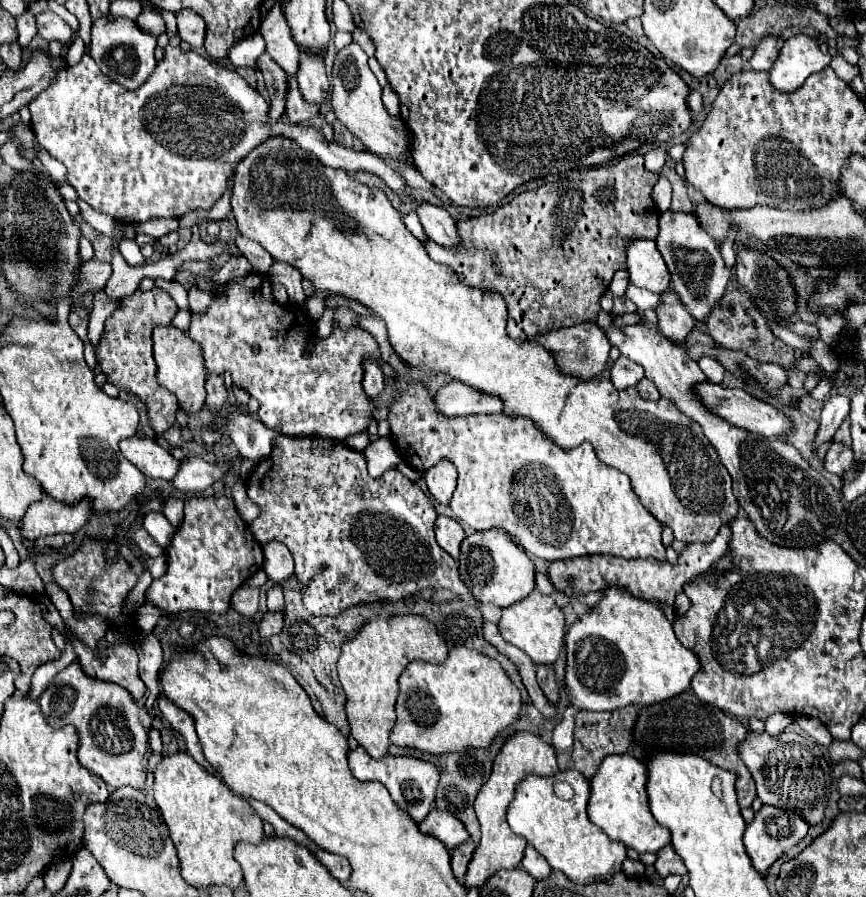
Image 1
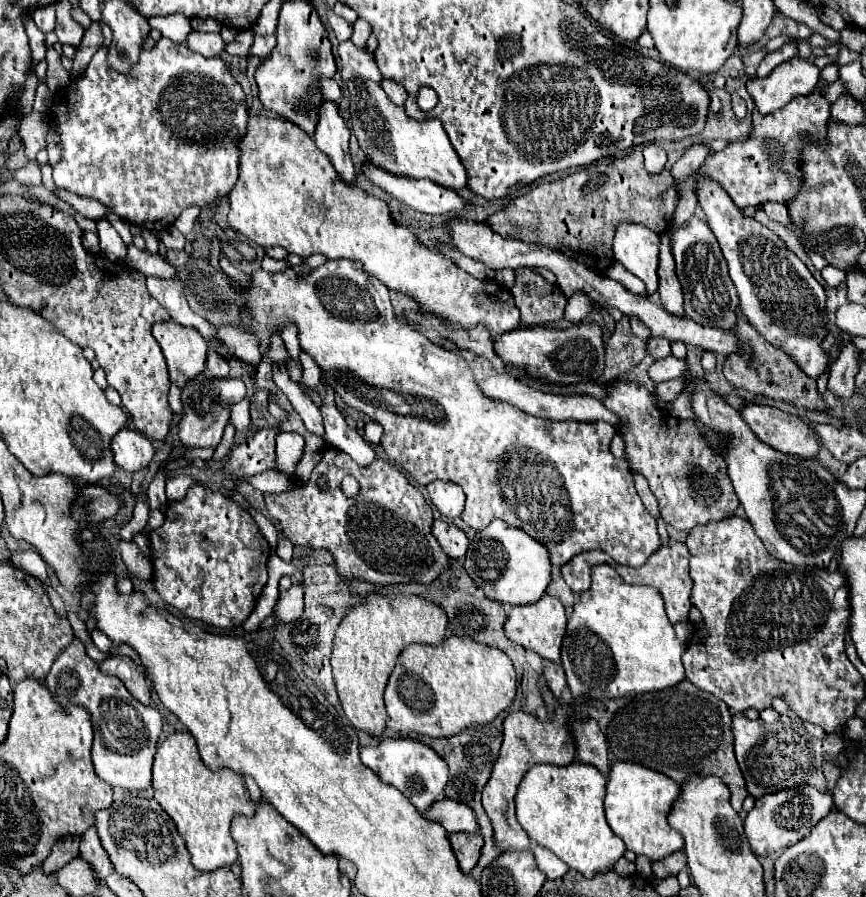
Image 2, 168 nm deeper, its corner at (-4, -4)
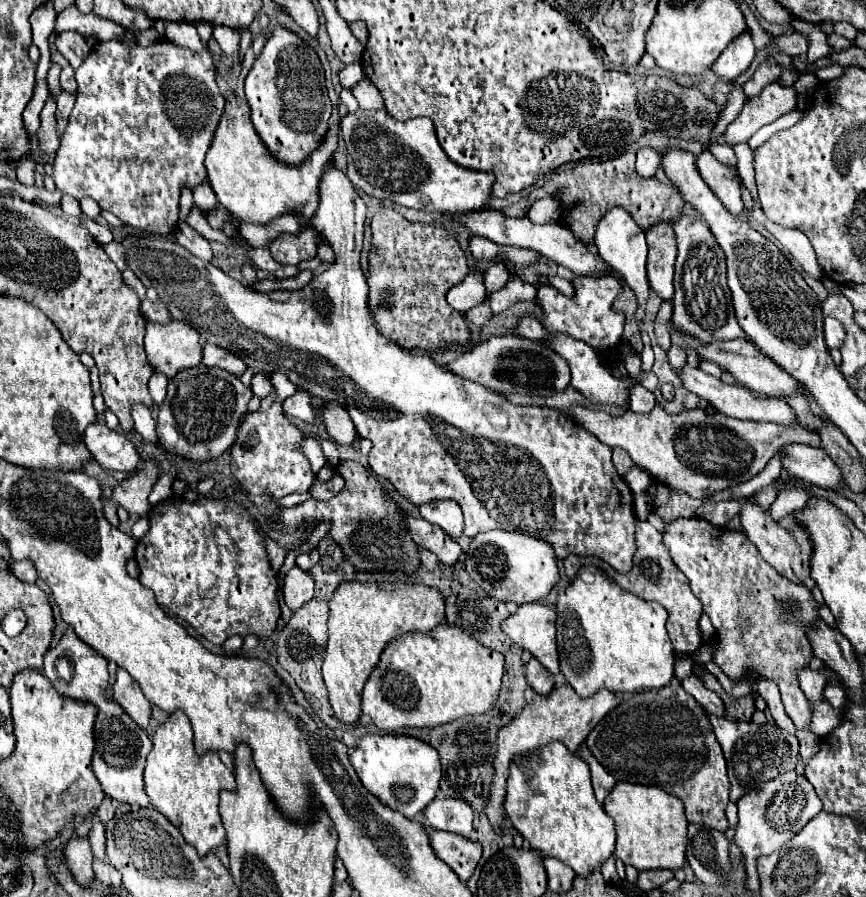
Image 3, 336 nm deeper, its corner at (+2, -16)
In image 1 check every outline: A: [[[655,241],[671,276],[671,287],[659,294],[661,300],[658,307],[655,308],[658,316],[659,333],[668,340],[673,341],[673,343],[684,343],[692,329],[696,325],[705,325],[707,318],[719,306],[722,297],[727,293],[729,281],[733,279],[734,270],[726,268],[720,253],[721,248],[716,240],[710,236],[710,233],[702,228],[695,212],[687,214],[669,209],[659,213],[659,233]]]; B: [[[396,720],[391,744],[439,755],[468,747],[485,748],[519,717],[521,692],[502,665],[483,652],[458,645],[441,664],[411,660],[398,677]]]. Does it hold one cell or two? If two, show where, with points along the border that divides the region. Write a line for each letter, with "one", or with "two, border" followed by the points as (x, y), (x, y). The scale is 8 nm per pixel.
A: two, border (672, 286), (685, 309), (693, 318), (695, 325)
B: one

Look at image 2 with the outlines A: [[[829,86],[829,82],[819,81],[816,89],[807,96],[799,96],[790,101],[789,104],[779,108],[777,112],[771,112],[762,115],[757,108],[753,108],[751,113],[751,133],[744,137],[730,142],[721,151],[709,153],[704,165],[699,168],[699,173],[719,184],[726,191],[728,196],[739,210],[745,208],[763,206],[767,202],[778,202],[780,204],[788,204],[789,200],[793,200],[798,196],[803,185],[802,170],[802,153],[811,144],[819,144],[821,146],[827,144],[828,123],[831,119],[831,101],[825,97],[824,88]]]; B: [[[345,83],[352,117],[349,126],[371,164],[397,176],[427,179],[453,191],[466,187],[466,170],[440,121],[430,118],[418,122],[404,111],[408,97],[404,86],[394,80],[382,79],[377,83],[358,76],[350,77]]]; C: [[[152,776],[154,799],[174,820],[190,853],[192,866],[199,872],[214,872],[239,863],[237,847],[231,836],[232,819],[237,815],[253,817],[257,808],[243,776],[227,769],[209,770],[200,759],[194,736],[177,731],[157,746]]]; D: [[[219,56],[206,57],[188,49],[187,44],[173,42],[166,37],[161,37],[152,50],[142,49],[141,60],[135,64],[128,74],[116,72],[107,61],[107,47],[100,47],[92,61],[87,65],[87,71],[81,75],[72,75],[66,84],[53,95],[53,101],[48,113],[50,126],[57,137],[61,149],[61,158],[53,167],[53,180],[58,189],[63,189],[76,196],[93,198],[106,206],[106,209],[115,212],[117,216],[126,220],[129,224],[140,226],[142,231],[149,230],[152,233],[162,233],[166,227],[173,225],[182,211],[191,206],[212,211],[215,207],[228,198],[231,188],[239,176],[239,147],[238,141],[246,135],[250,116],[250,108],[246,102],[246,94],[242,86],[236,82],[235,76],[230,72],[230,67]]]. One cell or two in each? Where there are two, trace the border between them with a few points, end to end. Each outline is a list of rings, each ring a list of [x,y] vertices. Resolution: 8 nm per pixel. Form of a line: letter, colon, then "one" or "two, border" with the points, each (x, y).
A: one
B: two, border (380, 83), (383, 92), (402, 107)
C: one
D: one

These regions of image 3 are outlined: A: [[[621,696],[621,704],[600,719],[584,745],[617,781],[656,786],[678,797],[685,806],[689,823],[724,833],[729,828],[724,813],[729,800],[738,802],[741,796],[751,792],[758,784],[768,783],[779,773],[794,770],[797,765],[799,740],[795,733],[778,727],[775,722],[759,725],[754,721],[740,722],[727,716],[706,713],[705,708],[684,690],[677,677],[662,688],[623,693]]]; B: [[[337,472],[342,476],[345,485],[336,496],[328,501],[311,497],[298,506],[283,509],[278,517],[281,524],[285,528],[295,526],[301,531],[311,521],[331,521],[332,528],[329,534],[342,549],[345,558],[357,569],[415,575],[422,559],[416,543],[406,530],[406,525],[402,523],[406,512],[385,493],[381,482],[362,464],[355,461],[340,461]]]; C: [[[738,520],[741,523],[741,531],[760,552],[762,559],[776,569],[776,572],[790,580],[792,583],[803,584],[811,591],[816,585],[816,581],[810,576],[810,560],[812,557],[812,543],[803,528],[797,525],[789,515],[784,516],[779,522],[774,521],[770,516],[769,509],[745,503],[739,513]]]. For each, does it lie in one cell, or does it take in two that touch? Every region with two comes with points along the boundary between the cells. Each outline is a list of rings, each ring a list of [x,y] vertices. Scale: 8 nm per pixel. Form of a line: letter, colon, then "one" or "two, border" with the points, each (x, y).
A: two, border (707, 713), (711, 730), (725, 759), (726, 775), (729, 782), (729, 799)
B: one
C: one

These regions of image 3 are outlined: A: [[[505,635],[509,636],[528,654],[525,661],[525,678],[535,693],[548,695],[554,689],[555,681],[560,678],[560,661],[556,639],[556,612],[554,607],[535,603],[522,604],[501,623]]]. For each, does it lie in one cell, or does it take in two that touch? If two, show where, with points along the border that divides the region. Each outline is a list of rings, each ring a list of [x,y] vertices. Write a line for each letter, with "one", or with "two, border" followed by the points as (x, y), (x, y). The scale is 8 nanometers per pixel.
A: two, border (528, 656), (533, 655), (557, 678)

